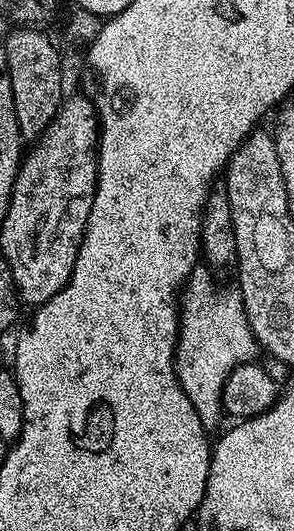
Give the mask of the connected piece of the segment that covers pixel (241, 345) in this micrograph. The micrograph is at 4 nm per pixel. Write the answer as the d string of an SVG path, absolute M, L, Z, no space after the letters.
M198 266L194 268L189 279L185 281L185 287L179 297L179 327L177 329L177 358L175 367L177 377L199 418L205 423L206 429L213 430L217 419L223 416L222 396L224 384L228 376L241 364L248 364L258 359L259 345L248 325L247 314L244 310L244 302L236 287L225 288L222 291L213 285L214 273L208 267Z

